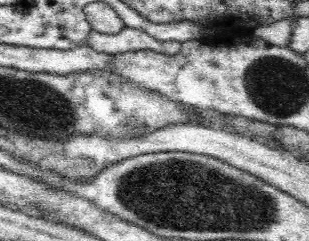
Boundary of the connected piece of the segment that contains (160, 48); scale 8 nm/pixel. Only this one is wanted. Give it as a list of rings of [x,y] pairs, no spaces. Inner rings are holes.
[[[124,27],[115,35],[89,31],[81,45],[89,46],[96,52],[115,56],[117,53],[151,50],[165,55],[175,55],[181,49],[180,41],[157,41],[149,34],[133,28]]]

